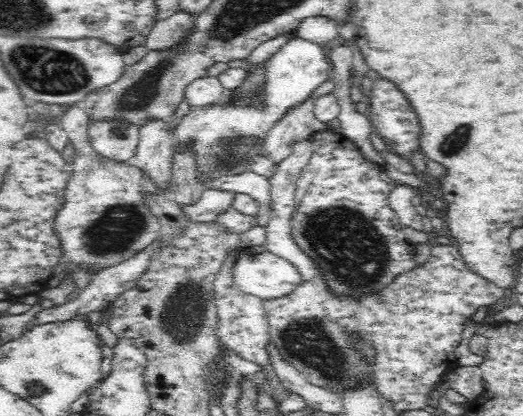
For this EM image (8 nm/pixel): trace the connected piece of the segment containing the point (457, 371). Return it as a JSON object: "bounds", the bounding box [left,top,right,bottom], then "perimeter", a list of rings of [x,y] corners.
{"bounds":[441,364,484,400],"perimeter":[[[456,364],[444,373],[441,381],[446,383],[450,389],[467,396],[471,400],[480,397],[484,390],[480,384],[480,379],[481,371],[478,366],[460,366]]]}

